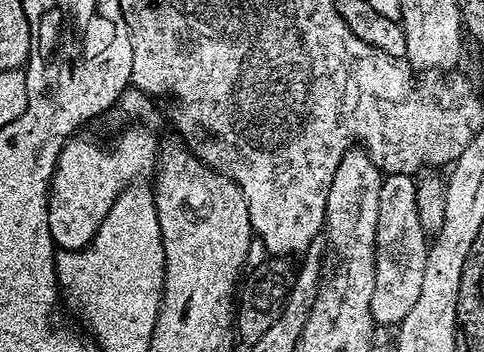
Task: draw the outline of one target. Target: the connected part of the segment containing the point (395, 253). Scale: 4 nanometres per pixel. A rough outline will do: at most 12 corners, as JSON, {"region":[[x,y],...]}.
{"region":[[412,175],[382,180],[375,324],[420,297],[428,235]]}

